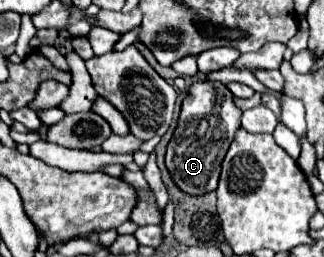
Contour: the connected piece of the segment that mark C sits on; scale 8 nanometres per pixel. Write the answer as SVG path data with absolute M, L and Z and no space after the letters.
M197 80L189 88L181 106L181 116L175 134L167 146L165 164L175 184L187 194L205 194L217 188L221 162L237 128L241 126L241 110L235 106L227 84L213 80Z

